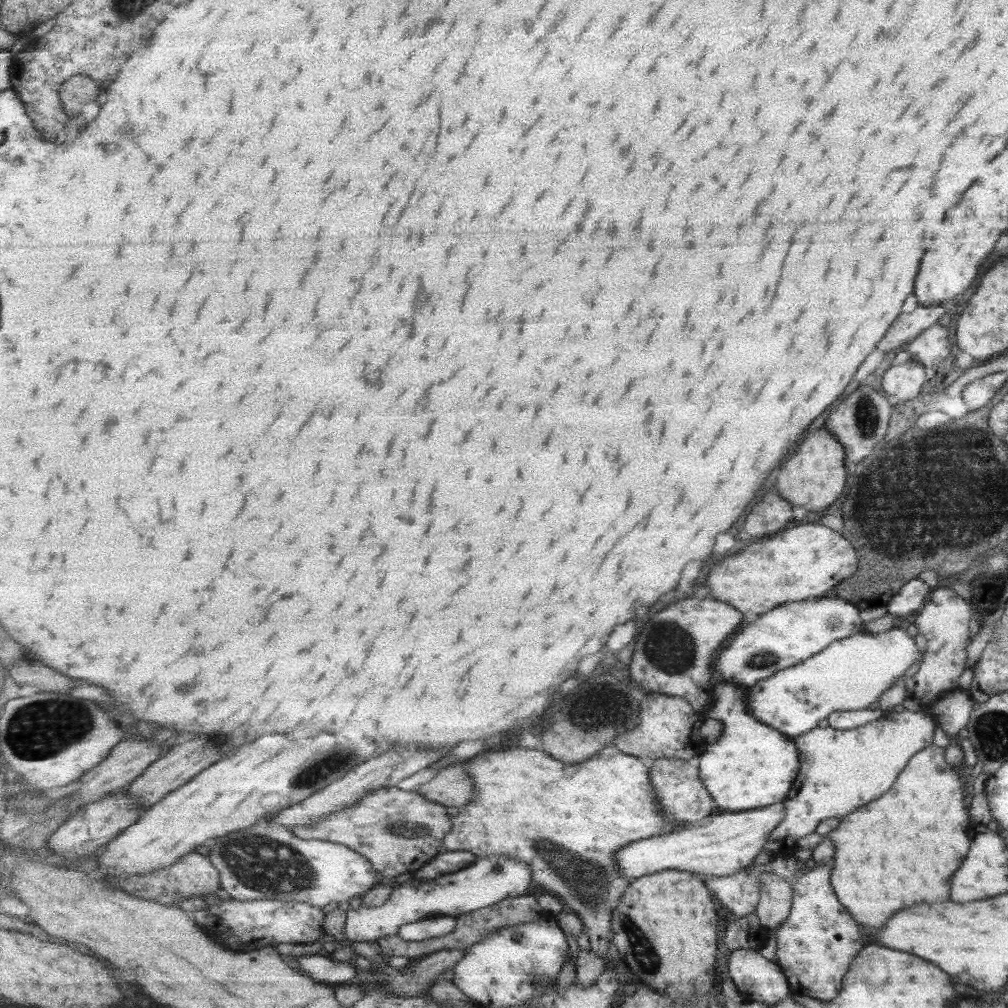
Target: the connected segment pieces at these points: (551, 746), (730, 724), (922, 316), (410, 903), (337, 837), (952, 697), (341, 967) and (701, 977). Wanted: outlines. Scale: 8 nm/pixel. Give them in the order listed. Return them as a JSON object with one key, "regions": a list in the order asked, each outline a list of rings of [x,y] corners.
{"regions":[[[[563,718],[553,722],[543,738],[539,738],[544,751],[563,762],[579,764],[595,757],[605,747],[611,746],[617,736],[625,734],[635,724],[609,724],[593,730],[583,730],[571,720]]],[[[721,682],[721,684],[713,686],[713,702],[700,715],[701,720],[714,718],[723,725],[723,731],[717,737],[716,742],[705,744],[695,758],[700,763],[700,778],[704,782],[704,787],[712,795],[713,802],[716,802],[719,811],[749,811],[782,802],[798,774],[799,753],[797,753],[797,748],[792,742],[793,738],[756,721],[749,714],[747,702],[748,690],[746,687],[730,682]]],[[[942,302],[939,306],[917,305],[909,313],[900,312],[896,320],[893,320],[893,323],[888,327],[883,338],[879,340],[876,348],[888,353],[893,348],[907,344],[923,330],[929,329],[931,325],[936,323],[937,318],[941,314],[945,314],[947,308],[949,308],[947,303]]],[[[478,856],[477,860],[467,868],[459,870],[457,873],[445,875],[439,879],[423,881],[412,877],[410,882],[399,885],[391,892],[389,898],[379,907],[364,907],[360,905],[357,909],[347,910],[345,934],[355,942],[373,942],[379,938],[389,935],[397,935],[399,929],[407,923],[417,922],[425,917],[434,917],[435,915],[449,915],[450,917],[459,917],[465,913],[476,911],[505,900],[507,897],[517,897],[525,894],[531,884],[533,884],[533,870],[528,863],[521,862],[518,858],[510,856]]],[[[397,787],[378,788],[360,798],[361,802],[337,813],[326,814],[319,822],[293,826],[292,831],[304,839],[317,839],[347,845],[365,855],[385,880],[394,880],[400,874],[415,874],[439,854],[445,837],[453,830],[453,821],[447,808],[431,802],[417,791]]],[[[963,689],[948,691],[928,708],[936,726],[953,742],[953,736],[966,726],[973,700]]],[[[323,952],[295,957],[298,958],[297,962],[303,973],[329,986],[348,984],[351,978],[357,976],[353,962],[337,962]]],[[[687,870],[648,874],[629,886],[621,904],[613,912],[613,942],[625,958],[624,968],[629,964],[643,984],[675,1000],[711,992],[717,954],[717,914],[701,880]]]]}

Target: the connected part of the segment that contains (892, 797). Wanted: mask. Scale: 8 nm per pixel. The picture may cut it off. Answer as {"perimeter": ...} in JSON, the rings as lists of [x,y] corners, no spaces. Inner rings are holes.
{"perimeter":[[[932,744],[923,747],[909,758],[889,790],[869,804],[841,817],[832,832],[826,834],[825,837],[829,837],[834,844],[829,874],[831,889],[851,918],[871,932],[877,932],[892,914],[905,906],[950,900],[949,879],[967,854],[972,830],[963,806],[959,769],[959,766],[945,763],[943,747]]]}

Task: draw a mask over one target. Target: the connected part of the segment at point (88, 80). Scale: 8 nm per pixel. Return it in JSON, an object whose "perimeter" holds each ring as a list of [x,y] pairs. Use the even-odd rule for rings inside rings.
{"perimeter":[[[75,74],[60,88],[60,99],[71,118],[82,114],[83,105],[97,100],[99,83],[86,74]]]}

